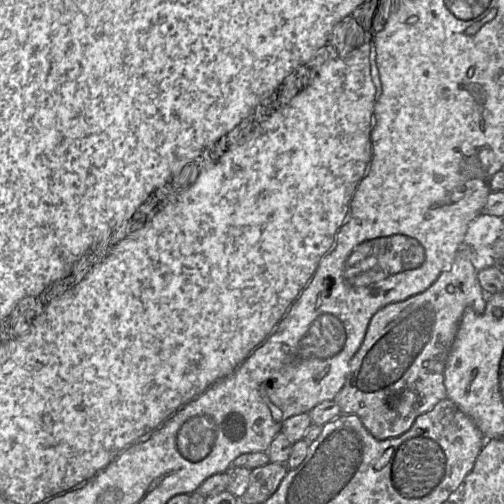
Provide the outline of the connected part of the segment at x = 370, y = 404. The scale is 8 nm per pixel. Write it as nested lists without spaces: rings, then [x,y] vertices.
[[[463,243],[453,263],[428,289],[404,301],[388,304],[372,316],[363,342],[350,360],[344,386],[334,398],[341,414],[357,415],[376,439],[385,440],[407,432],[418,416],[447,398],[444,368],[464,309],[469,306],[480,315],[486,307],[487,295],[480,286],[477,273],[471,261],[471,247]]]

